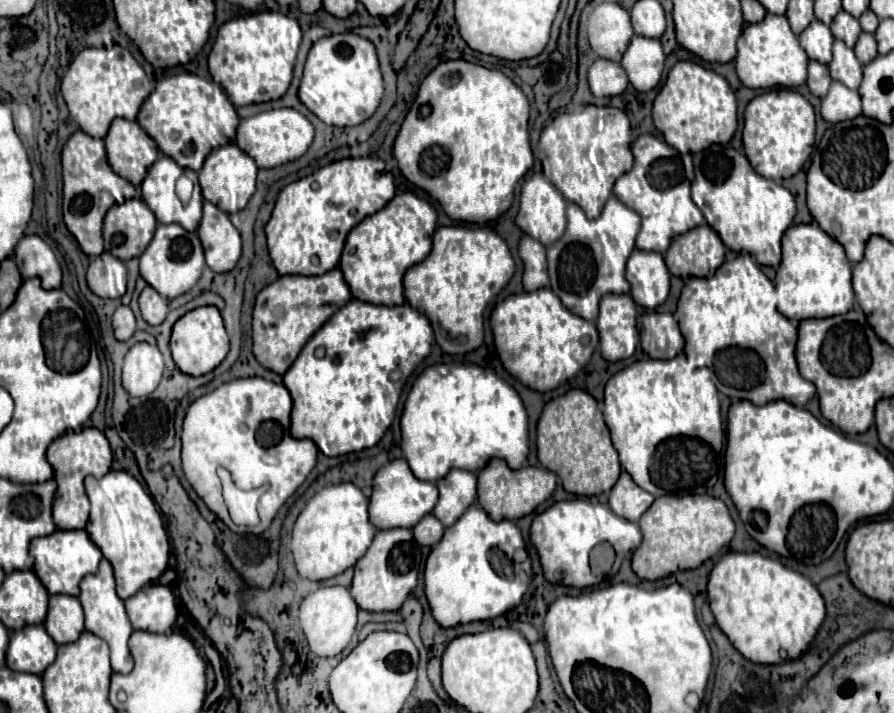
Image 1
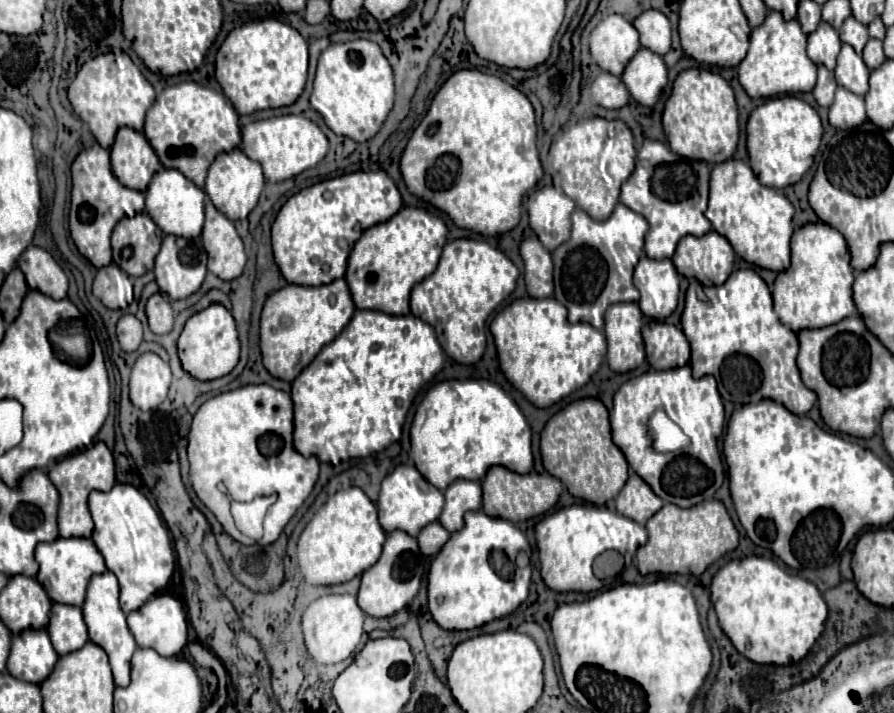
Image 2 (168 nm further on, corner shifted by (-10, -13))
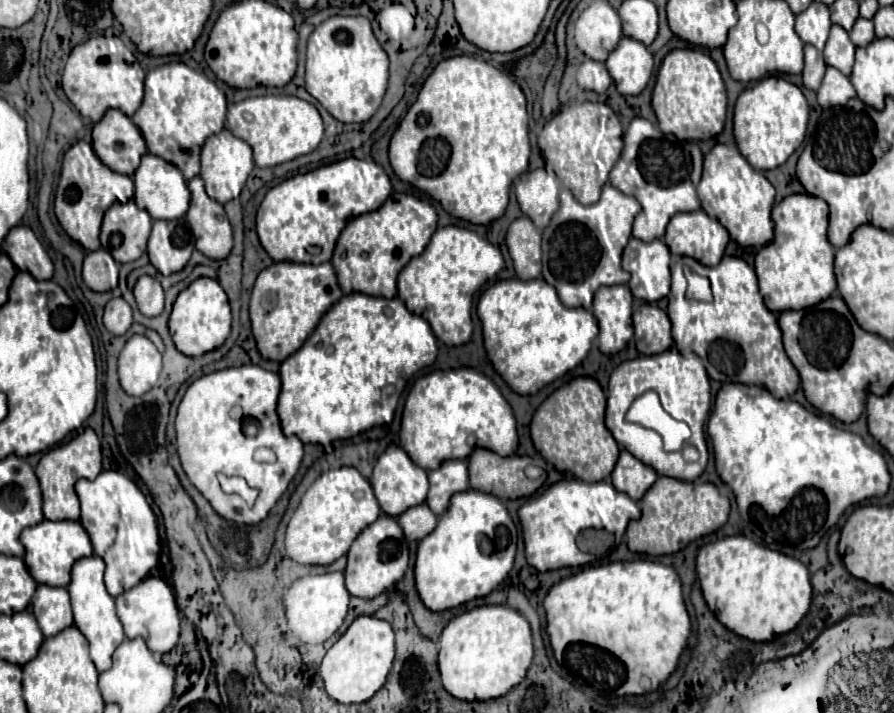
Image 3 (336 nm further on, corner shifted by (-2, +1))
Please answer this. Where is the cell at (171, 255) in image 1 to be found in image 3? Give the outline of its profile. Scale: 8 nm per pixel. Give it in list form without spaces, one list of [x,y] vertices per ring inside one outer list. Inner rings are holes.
[[[184,218],[156,220],[148,238],[148,256],[164,276],[180,272],[194,250],[194,236]]]

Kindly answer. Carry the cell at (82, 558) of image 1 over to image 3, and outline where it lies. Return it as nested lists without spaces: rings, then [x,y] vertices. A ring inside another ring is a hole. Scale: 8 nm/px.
[[[42,520],[40,524],[22,530],[20,540],[26,548],[26,554],[24,554],[26,568],[30,570],[32,578],[38,584],[68,586],[72,564],[80,558],[92,556],[92,544],[90,544],[90,538],[88,538],[86,530],[82,528],[80,522],[72,522],[72,520],[64,520],[64,522]]]

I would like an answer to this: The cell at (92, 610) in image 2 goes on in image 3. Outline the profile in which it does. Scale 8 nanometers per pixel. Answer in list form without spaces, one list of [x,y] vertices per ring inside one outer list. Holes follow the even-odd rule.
[[[98,556],[80,558],[70,570],[70,584],[66,588],[70,592],[70,602],[72,602],[72,612],[74,612],[74,626],[86,636],[86,640],[90,644],[90,660],[94,662],[98,672],[104,672],[112,666],[112,652],[126,638],[124,628],[122,628],[122,624],[116,616],[114,598],[106,592],[102,576],[104,576],[102,558],[98,558]]]

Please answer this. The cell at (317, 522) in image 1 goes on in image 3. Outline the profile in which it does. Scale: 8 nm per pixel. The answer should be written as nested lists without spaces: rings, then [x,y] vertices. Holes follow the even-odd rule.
[[[352,466],[320,474],[302,496],[286,528],[286,552],[298,564],[332,564],[344,556],[350,542],[380,516],[380,504],[370,482]]]

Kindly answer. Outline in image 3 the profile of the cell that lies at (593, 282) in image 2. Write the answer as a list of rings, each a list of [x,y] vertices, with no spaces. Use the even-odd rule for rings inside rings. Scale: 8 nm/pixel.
[[[612,184],[602,188],[596,204],[580,204],[570,190],[560,190],[560,208],[542,232],[542,276],[558,290],[564,306],[592,308],[592,296],[600,286],[626,284],[630,274],[622,270],[620,256],[632,234],[632,222],[642,210],[638,200],[622,194]]]

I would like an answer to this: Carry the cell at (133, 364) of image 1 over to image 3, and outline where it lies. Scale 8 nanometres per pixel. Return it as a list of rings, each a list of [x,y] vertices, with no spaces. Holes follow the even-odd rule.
[[[134,334],[118,356],[120,386],[130,396],[146,394],[158,380],[162,370],[162,354],[140,334]]]

